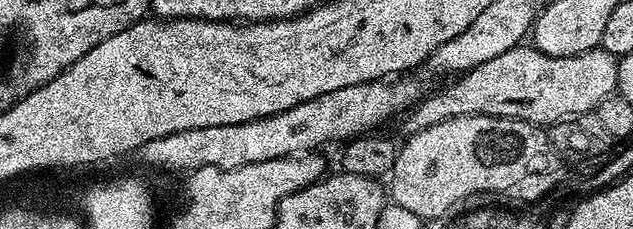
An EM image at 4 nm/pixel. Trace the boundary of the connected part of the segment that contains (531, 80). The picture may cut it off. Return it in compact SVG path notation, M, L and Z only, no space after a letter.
M522 43L503 51L488 63L468 69L456 78L454 85L442 93L418 100L400 118L402 134L427 131L435 123L443 123L452 117L463 115L491 115L519 119L538 127L550 127L564 117L591 113L603 99L614 96L617 87L617 58L606 49L595 48L579 55L547 55L534 49L532 44Z

